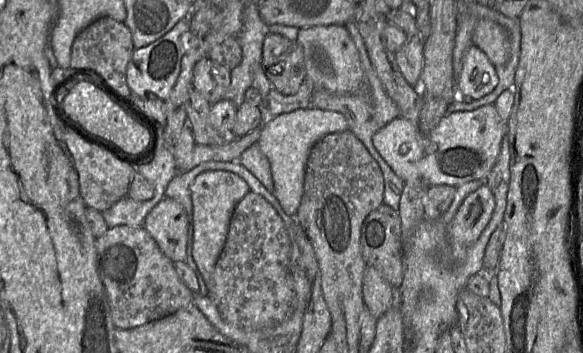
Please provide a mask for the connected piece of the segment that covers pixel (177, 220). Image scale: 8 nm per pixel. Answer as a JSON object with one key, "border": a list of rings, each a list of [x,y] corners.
{"border":[[[164,197],[147,214],[143,228],[173,263],[186,262],[188,216],[179,202]]]}

